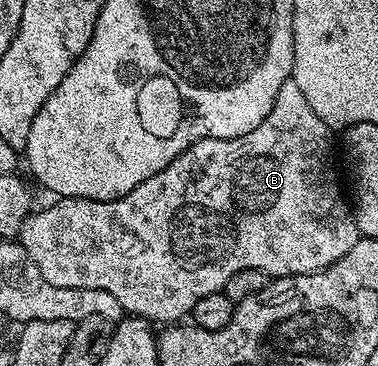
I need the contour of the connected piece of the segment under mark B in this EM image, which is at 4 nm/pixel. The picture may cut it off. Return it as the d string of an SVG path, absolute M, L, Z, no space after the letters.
M291 78L284 82L284 86L280 86L280 94L276 94L276 102L268 118L264 118L264 122L260 122L256 130L248 130L248 134L240 138L204 138L200 142L190 144L188 150L184 150L175 160L168 162L168 166L164 166L160 174L152 174L148 182L140 182L136 190L115 200L89 200L75 196L55 199L53 201L55 204L50 204L47 208L40 209L39 212L38 209L31 211L22 224L21 230L18 231L17 239L22 249L28 254L28 258L36 262L36 270L40 270L40 274L44 274L44 278L48 278L52 286L108 290L108 294L112 294L112 298L120 302L123 313L141 316L142 319L151 322L157 322L157 320L178 322L189 317L192 306L196 306L200 298L213 292L223 291L228 278L232 278L236 270L252 270L253 268L264 270L271 278L323 272L328 266L332 266L332 262L344 258L344 254L348 254L352 246L356 246L360 233L354 221L351 201L344 191L343 181L342 184L338 181L338 172L334 169L336 140L335 137L333 140L330 136L333 136L331 128L324 122L320 122L320 118L316 118L316 110L308 106L308 101L304 99L300 86L296 86L296 82Z

